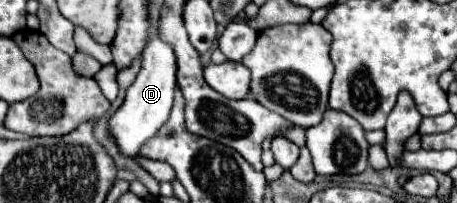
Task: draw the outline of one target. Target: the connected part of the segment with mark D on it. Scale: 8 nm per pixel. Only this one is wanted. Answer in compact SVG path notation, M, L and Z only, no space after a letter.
M153 37L143 51L143 65L137 79L127 89L121 107L109 119L109 135L125 157L137 157L141 147L151 137L155 137L161 125L165 125L165 121L169 119L169 113L173 107L175 71L177 71L177 65L175 65L173 49L167 43L163 43L159 37Z

